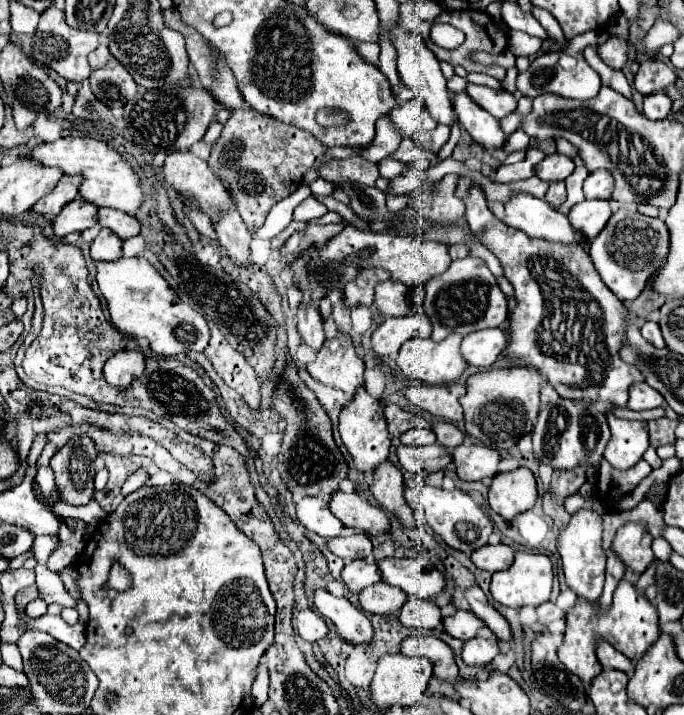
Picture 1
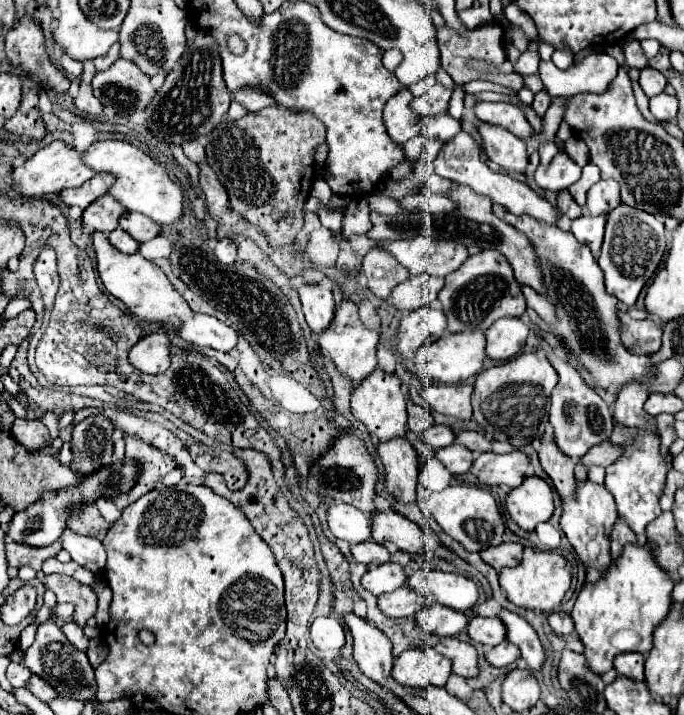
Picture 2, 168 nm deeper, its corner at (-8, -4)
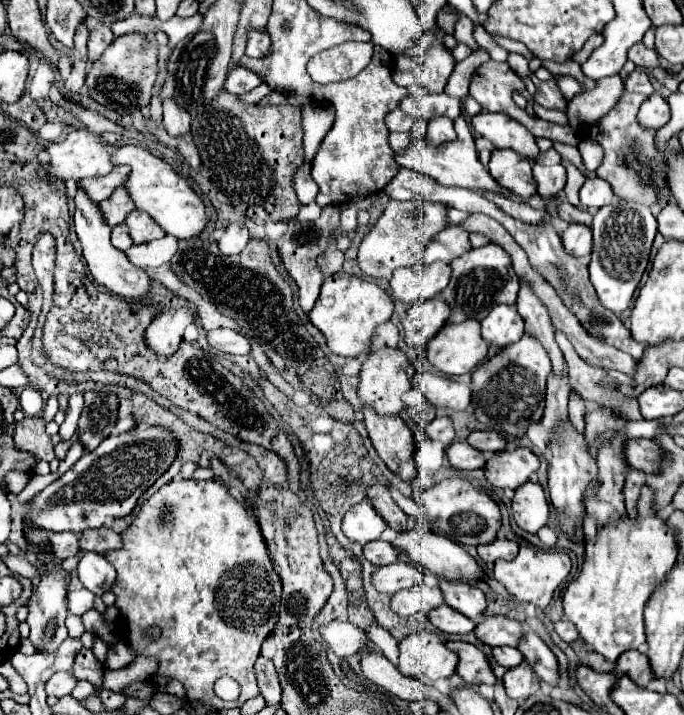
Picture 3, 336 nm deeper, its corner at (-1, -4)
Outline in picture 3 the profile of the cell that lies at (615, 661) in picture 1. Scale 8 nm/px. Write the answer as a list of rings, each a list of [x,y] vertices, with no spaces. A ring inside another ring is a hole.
[[[629,650],[623,652],[617,660],[617,668],[621,672],[625,672],[633,682],[637,682],[639,686],[647,686],[649,680],[653,678],[653,670],[649,666],[649,658],[637,650]]]

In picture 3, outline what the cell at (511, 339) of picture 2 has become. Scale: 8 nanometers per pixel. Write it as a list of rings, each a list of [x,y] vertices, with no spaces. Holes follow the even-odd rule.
[[[499,304],[485,320],[481,320],[481,334],[493,346],[507,346],[523,336],[523,320],[515,306]]]

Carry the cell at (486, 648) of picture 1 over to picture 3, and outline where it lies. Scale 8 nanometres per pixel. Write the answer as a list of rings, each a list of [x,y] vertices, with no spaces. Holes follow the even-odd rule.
[[[499,646],[499,648],[493,648],[493,658],[505,666],[505,668],[515,668],[523,662],[523,654],[513,648],[513,646]]]

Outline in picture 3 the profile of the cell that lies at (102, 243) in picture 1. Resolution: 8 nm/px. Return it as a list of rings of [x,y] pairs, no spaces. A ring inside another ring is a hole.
[[[119,224],[119,226],[113,228],[111,242],[113,242],[115,248],[119,248],[119,250],[123,250],[123,252],[133,244],[133,240],[131,240],[131,236],[129,236],[129,228],[127,228],[127,224]]]

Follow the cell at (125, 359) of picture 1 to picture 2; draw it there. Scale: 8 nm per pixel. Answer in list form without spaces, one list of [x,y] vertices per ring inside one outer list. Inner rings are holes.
[[[164,330],[150,334],[130,350],[130,364],[144,374],[162,374],[170,364],[170,342]]]

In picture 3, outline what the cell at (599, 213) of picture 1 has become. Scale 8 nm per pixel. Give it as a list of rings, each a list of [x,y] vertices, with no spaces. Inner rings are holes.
[[[569,224],[561,236],[563,248],[571,256],[589,256],[591,254],[591,232],[583,224]]]

